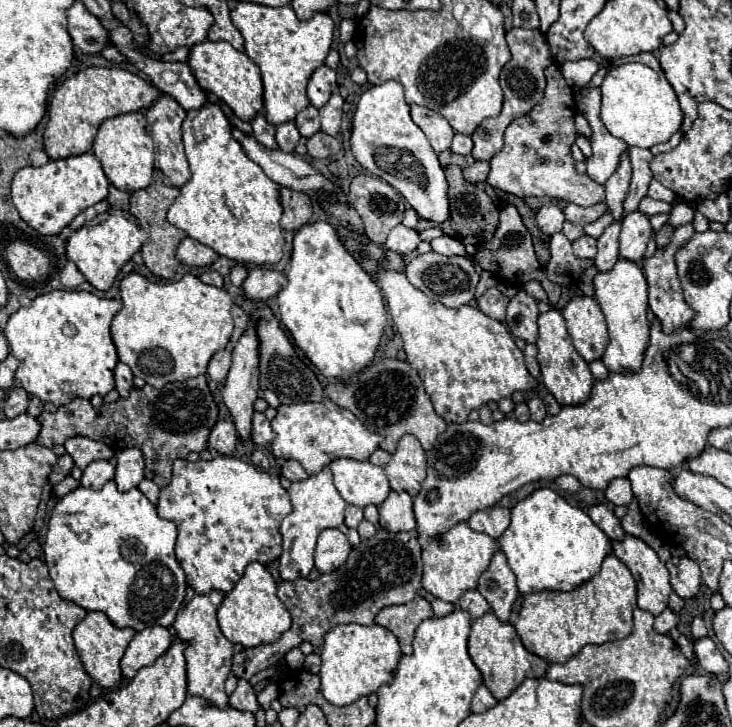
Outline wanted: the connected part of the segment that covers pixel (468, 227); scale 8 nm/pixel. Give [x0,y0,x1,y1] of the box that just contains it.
[418,166,498,246]

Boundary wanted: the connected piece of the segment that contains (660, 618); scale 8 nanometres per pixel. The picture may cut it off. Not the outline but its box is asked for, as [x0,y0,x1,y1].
[654,608,678,634]

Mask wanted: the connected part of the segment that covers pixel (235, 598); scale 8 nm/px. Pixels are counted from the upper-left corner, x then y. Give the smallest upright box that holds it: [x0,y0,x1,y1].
[218,562,290,648]

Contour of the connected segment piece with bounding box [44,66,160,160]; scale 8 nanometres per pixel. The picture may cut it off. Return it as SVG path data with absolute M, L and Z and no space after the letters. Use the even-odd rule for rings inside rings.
M90 66L66 78L52 94L48 124L44 128L44 152L52 160L90 152L92 140L104 120L148 108L158 96L160 92L154 86L124 68Z

